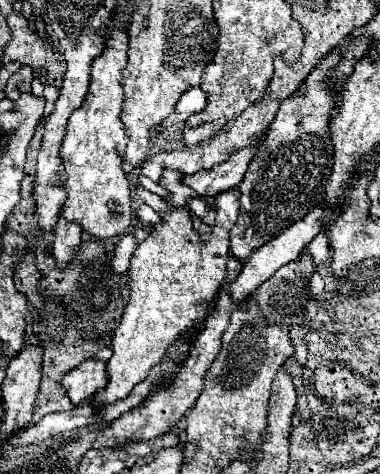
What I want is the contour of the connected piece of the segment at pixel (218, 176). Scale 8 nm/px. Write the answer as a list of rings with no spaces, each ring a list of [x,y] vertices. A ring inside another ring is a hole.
[[[257,147],[241,149],[239,153],[233,153],[229,161],[213,167],[211,171],[201,171],[197,175],[183,177],[183,185],[189,185],[201,197],[213,197],[221,191],[237,187],[241,183],[255,151],[257,151]]]

